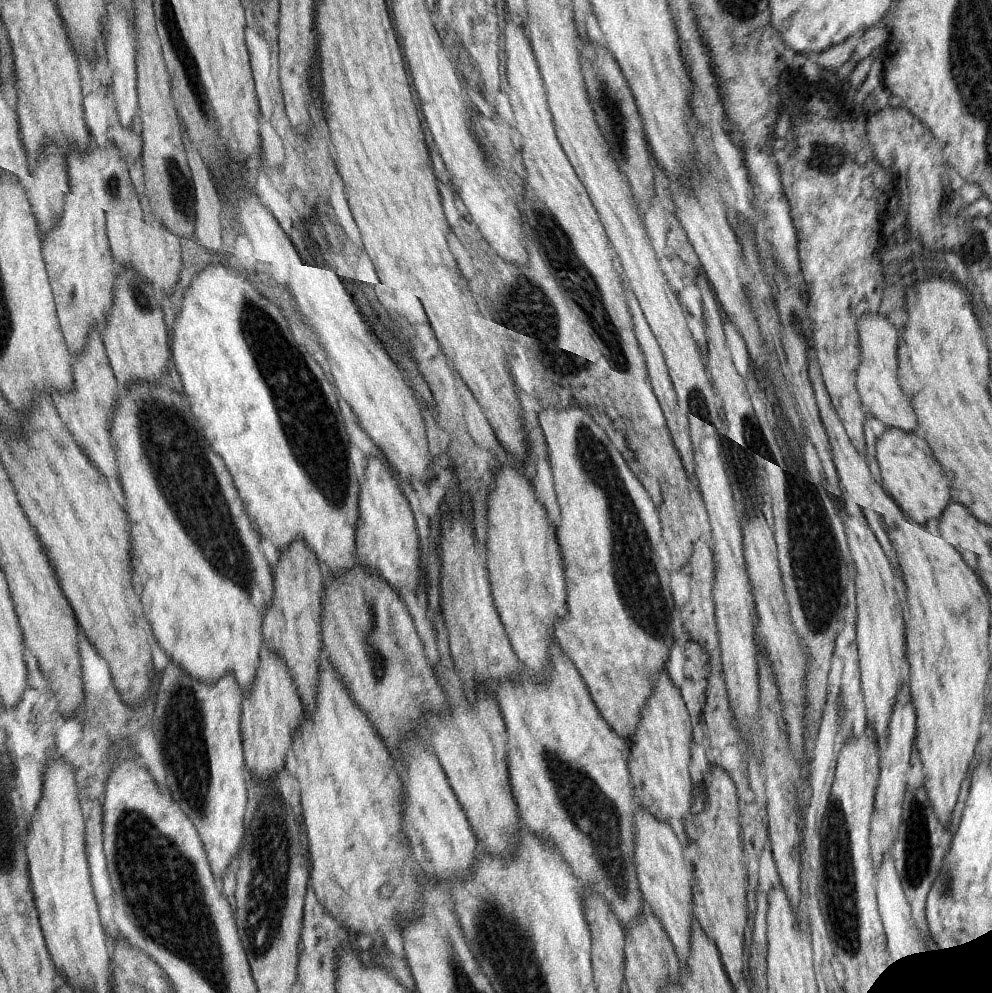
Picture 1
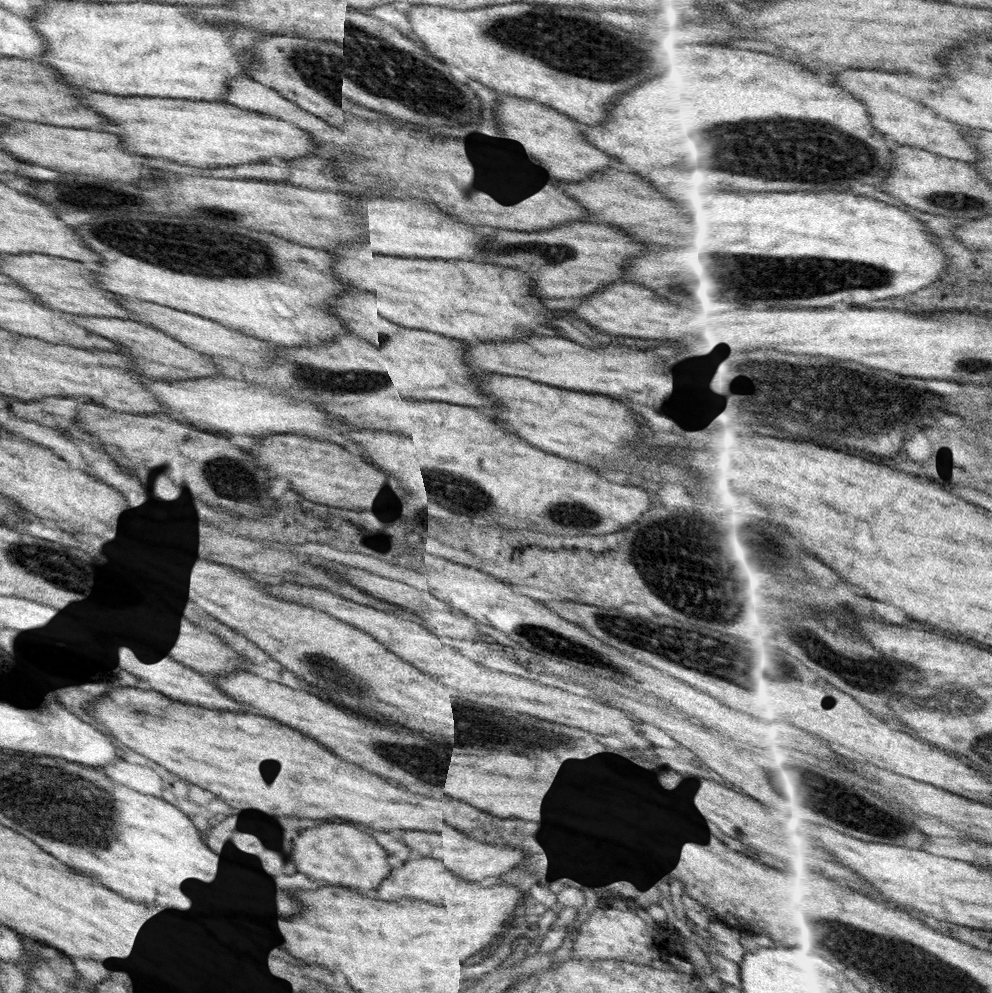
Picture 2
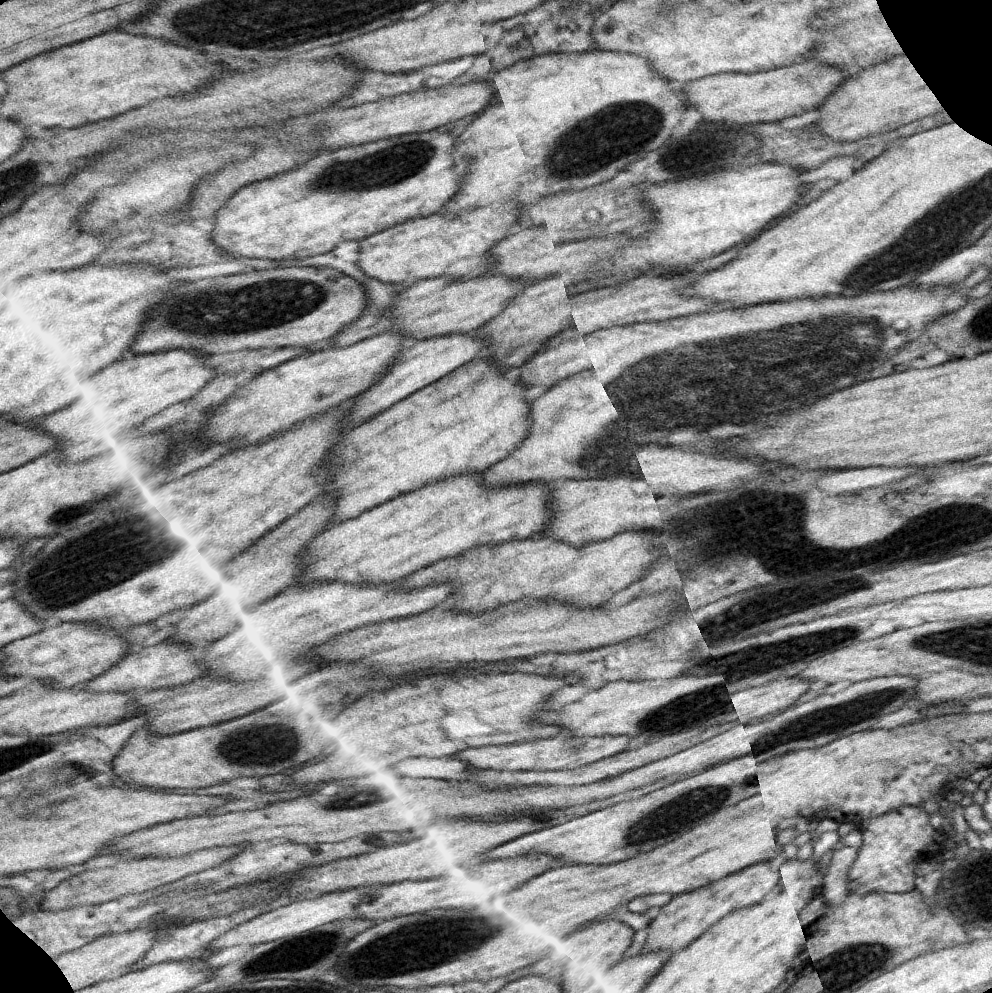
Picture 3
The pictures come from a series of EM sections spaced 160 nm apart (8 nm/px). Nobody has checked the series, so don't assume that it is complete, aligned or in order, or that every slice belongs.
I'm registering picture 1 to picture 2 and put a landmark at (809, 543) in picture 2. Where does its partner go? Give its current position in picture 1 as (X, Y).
(426, 218)

